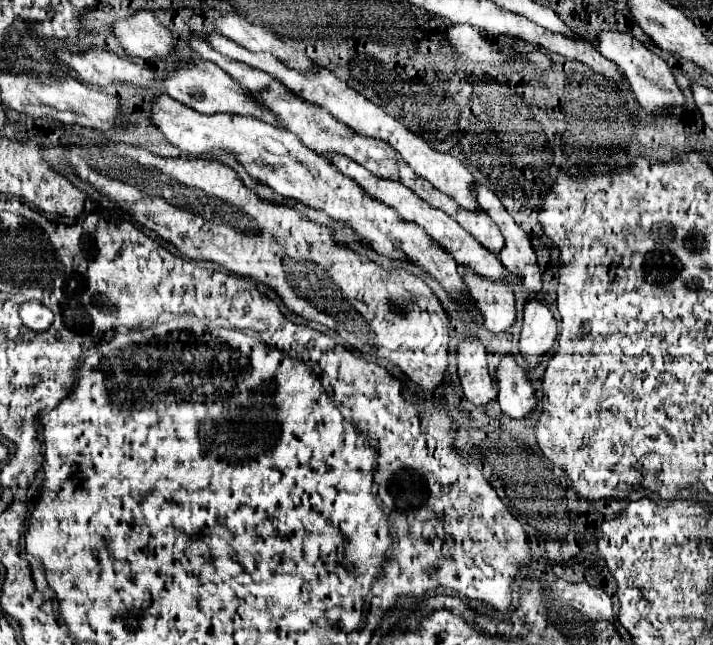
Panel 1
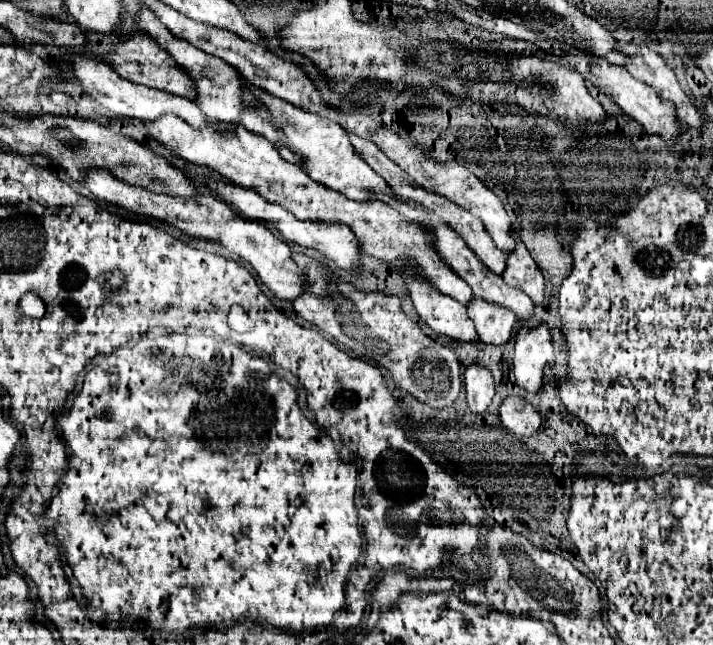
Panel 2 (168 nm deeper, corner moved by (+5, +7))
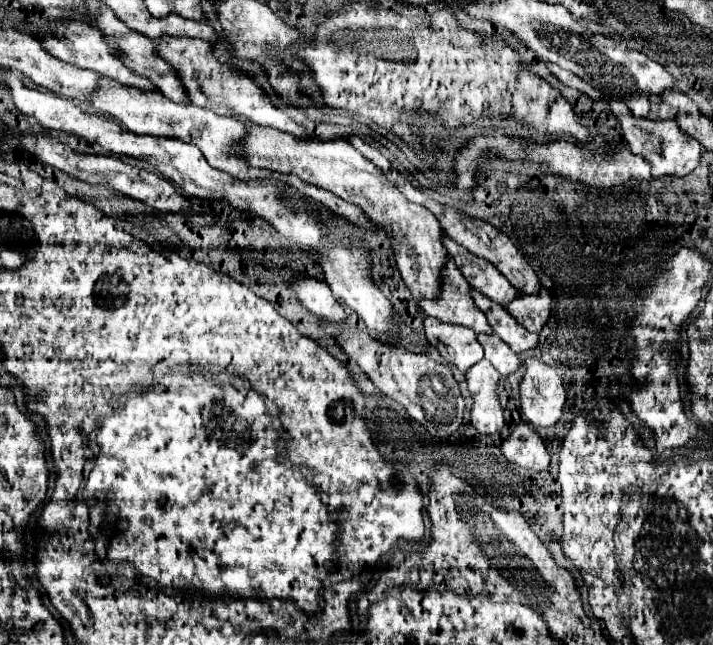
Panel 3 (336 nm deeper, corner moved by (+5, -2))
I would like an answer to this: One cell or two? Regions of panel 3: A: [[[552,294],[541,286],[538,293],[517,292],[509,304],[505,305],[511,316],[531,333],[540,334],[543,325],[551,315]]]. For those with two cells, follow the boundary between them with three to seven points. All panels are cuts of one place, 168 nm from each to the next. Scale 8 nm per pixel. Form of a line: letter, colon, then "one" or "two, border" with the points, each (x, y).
A: one

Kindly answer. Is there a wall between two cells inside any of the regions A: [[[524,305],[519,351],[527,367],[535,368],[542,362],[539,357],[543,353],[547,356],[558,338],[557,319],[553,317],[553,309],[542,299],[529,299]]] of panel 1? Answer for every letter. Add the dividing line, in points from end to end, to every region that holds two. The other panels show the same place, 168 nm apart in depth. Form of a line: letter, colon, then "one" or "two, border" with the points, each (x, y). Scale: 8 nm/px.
A: one

